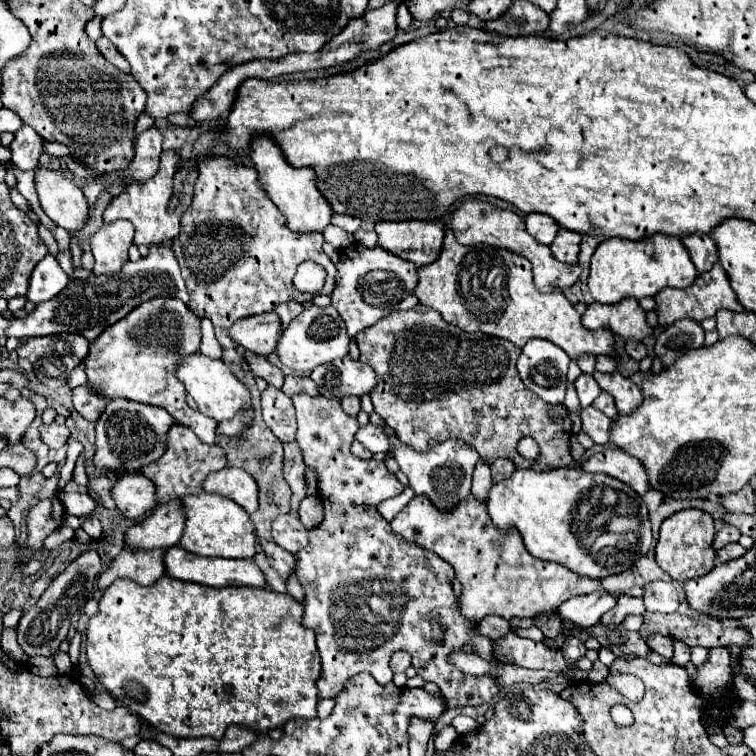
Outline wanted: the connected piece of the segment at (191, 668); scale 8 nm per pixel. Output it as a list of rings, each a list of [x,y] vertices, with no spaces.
[[[163,575],[159,581],[155,581],[149,587],[141,587],[129,579],[117,579],[107,591],[103,591],[103,599],[99,601],[99,613],[89,619],[87,625],[87,659],[89,665],[99,679],[99,683],[115,695],[129,711],[139,715],[141,719],[149,721],[157,731],[169,733],[175,737],[213,737],[221,739],[225,729],[231,723],[251,727],[259,733],[265,733],[275,727],[283,727],[289,719],[311,719],[317,715],[317,679],[321,675],[321,661],[319,653],[315,647],[315,633],[307,627],[301,625],[303,619],[303,607],[289,599],[289,595],[273,593],[263,587],[223,587],[223,589],[213,589],[207,585],[199,583],[189,583],[189,581],[179,581],[173,577]]]

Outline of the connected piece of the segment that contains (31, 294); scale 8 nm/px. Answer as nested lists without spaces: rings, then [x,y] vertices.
[[[47,255],[43,261],[37,263],[37,267],[31,273],[27,299],[33,301],[35,305],[45,303],[55,295],[59,295],[67,287],[67,283],[69,283],[69,277],[59,267],[57,259],[53,255]]]

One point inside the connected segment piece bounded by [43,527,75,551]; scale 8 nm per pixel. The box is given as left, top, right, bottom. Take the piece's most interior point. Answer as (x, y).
(63, 534)

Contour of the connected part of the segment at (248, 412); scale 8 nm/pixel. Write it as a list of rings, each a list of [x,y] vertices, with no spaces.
[[[243,407],[233,419],[221,421],[219,427],[217,427],[217,431],[219,431],[221,435],[229,435],[229,437],[231,437],[231,435],[237,435],[237,433],[243,431],[243,427],[245,427],[245,423],[247,423],[249,419],[253,419],[253,409],[251,409],[251,407]]]

